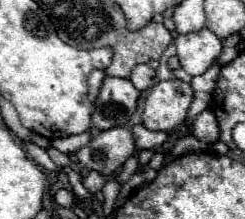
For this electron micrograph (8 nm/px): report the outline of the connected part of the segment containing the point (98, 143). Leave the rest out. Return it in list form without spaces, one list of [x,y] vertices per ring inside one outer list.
[[[113,127],[101,131],[89,145],[77,151],[77,159],[83,167],[95,169],[105,177],[113,175],[123,163],[137,151],[135,137],[127,127]]]

